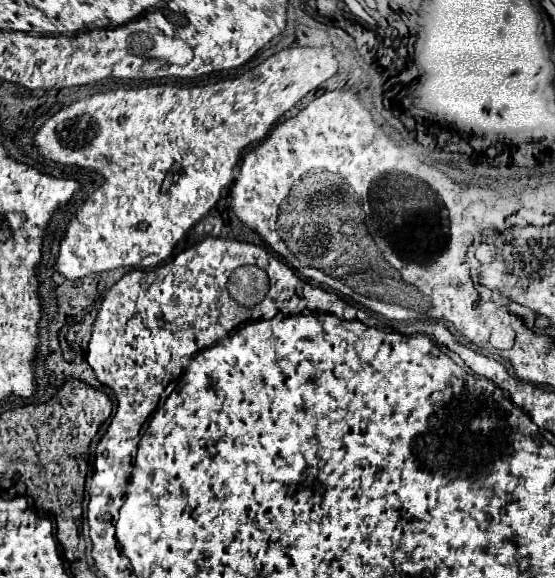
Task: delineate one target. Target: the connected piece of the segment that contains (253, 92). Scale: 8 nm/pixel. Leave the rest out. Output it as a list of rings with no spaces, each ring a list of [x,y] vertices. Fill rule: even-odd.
[[[328,46],[286,48],[232,80],[189,86],[192,88],[184,88],[182,84],[149,84],[130,90],[118,88],[92,94],[60,108],[42,124],[32,144],[44,158],[56,164],[84,170],[92,168],[92,172],[104,178],[104,184],[84,200],[76,210],[76,216],[68,222],[54,270],[68,280],[76,280],[122,266],[144,270],[162,264],[190,228],[214,207],[222,188],[232,180],[232,170],[244,148],[264,140],[272,124],[284,112],[336,72],[338,64]]]

